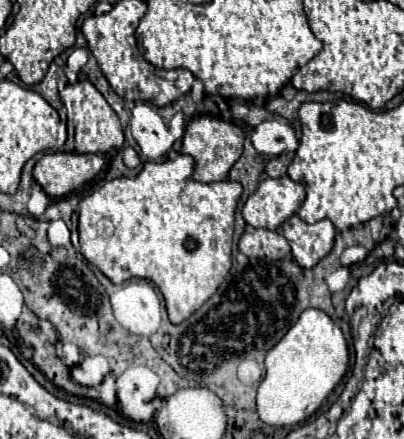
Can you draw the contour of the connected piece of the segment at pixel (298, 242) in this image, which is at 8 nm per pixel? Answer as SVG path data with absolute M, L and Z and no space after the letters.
M292 215L284 221L282 235L288 239L296 263L304 269L310 269L330 253L336 229L328 219L310 225L298 215Z

